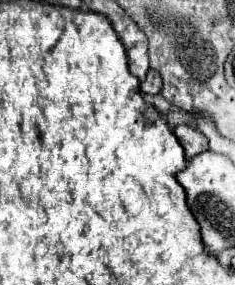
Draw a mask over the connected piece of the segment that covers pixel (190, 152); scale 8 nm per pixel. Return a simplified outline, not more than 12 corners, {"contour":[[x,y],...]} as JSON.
{"contour":[[181,124],[173,132],[191,162],[207,150],[207,138],[197,128]]}

